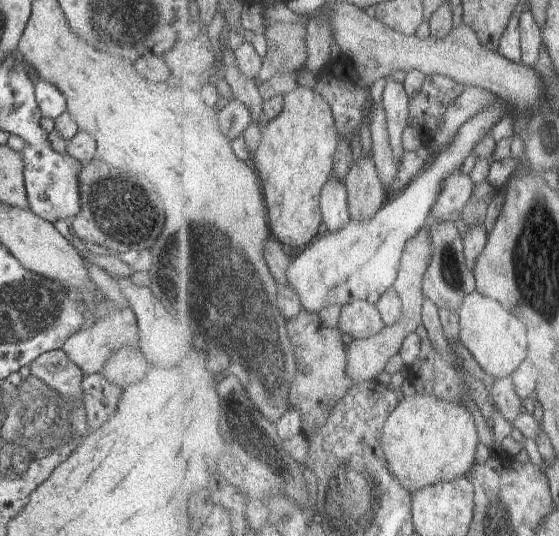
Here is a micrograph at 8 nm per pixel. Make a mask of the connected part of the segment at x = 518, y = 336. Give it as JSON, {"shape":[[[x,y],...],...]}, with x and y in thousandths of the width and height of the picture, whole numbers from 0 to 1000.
{"shape":[[[848,543],[823,578],[828,608],[828,634],[852,662],[873,698],[887,707],[916,703],[948,660],[945,608],[923,584],[909,582],[896,560],[869,552],[864,545]]]}

